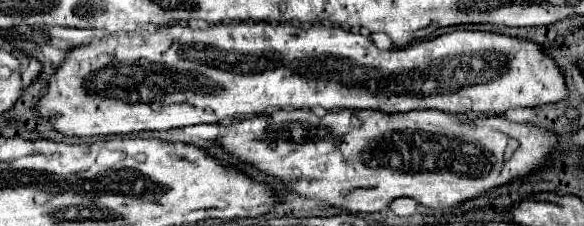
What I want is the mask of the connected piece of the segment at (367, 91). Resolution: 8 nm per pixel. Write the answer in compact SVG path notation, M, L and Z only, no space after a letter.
M222 23L222 25L208 25L208 27L188 27L188 25L166 25L156 33L148 31L134 31L134 33L116 33L108 39L94 39L90 45L82 45L70 51L66 61L62 61L58 73L52 77L46 97L38 101L38 113L54 123L54 127L70 137L98 137L98 135L132 135L142 131L168 131L176 127L188 127L188 125L200 125L200 123L222 123L234 117L254 117L264 115L276 109L312 109L312 107L324 107L328 111L340 111L340 109L376 109L384 113L404 113L414 109L438 109L446 113L504 113L508 109L516 107L540 107L546 103L558 103L568 97L568 89L564 83L564 73L556 65L556 61L544 51L542 45L502 35L502 33L486 33L486 31L474 31L474 29L456 29L446 35L440 35L436 39L418 41L402 49L378 49L374 47L374 41L368 35L344 31L340 27L326 27L322 23L314 23L308 29L294 27L288 23Z

